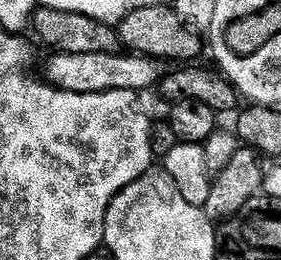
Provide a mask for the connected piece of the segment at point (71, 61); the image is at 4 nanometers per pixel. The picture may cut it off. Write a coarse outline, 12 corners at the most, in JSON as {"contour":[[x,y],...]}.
{"contour":[[49,54],[47,82],[74,93],[155,88],[151,55]]}

